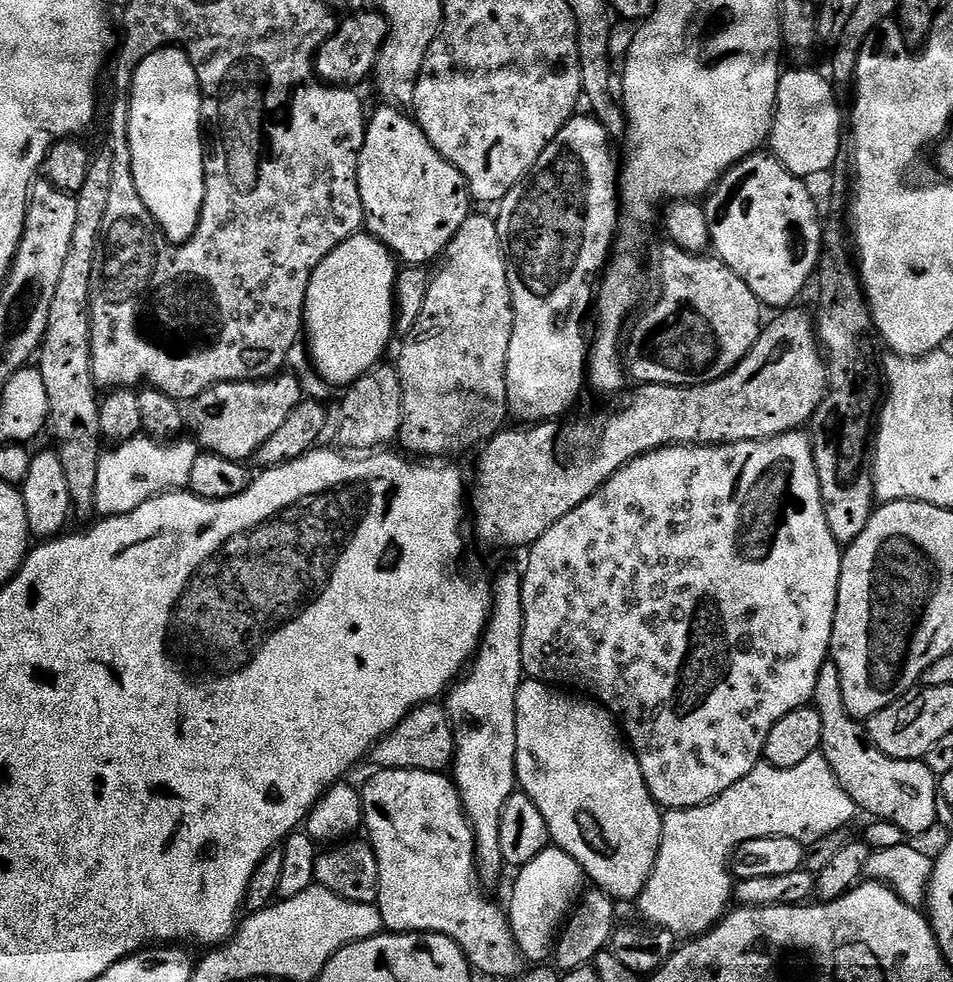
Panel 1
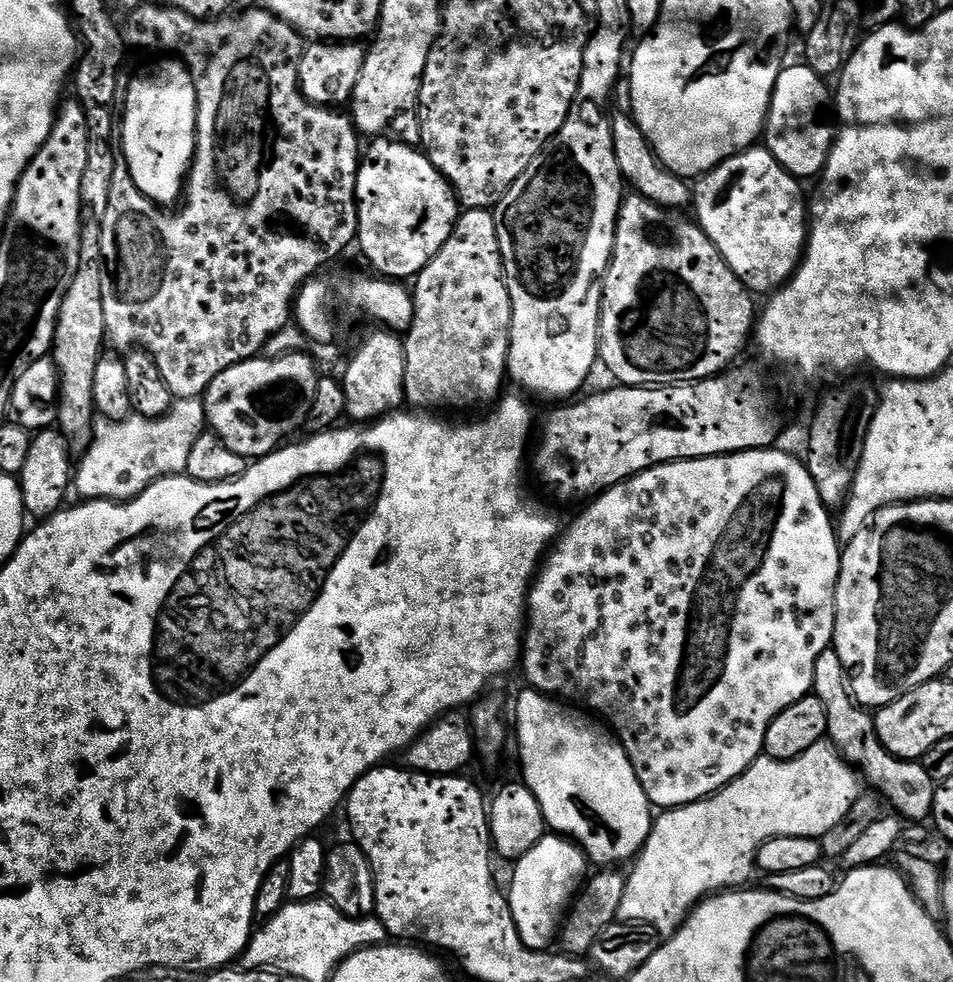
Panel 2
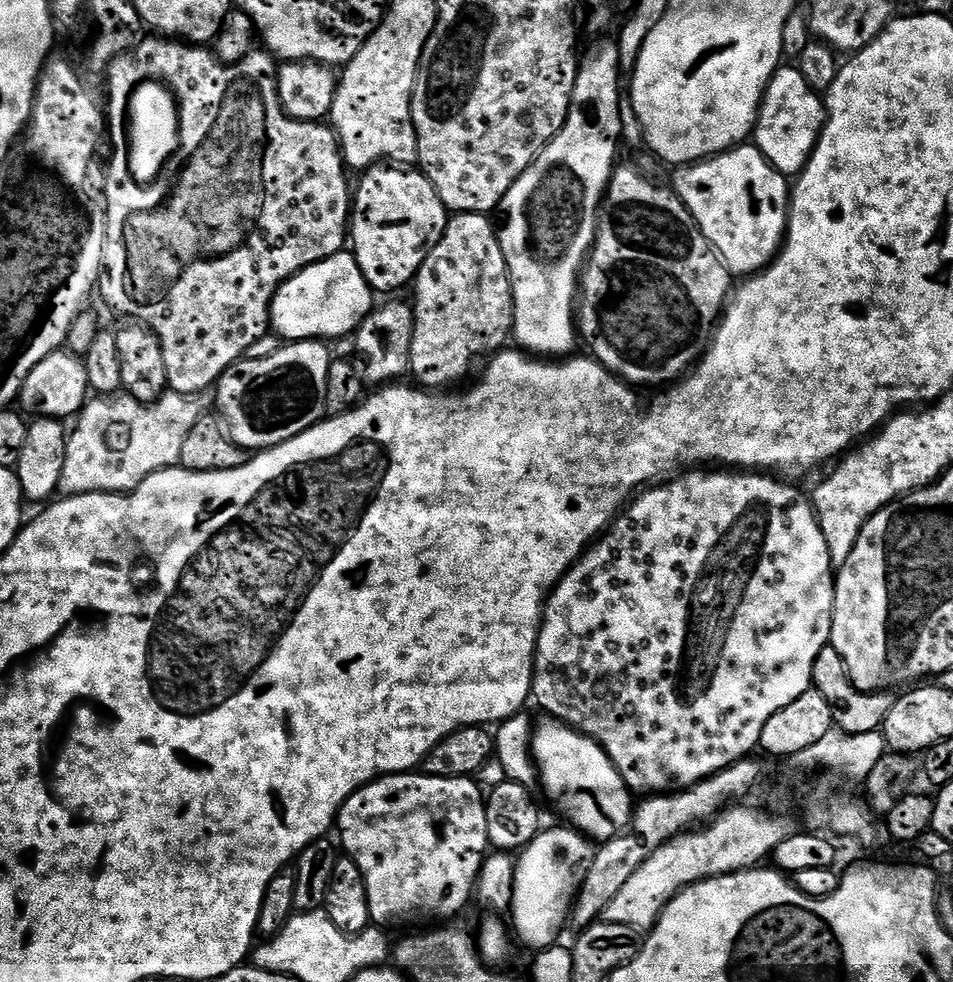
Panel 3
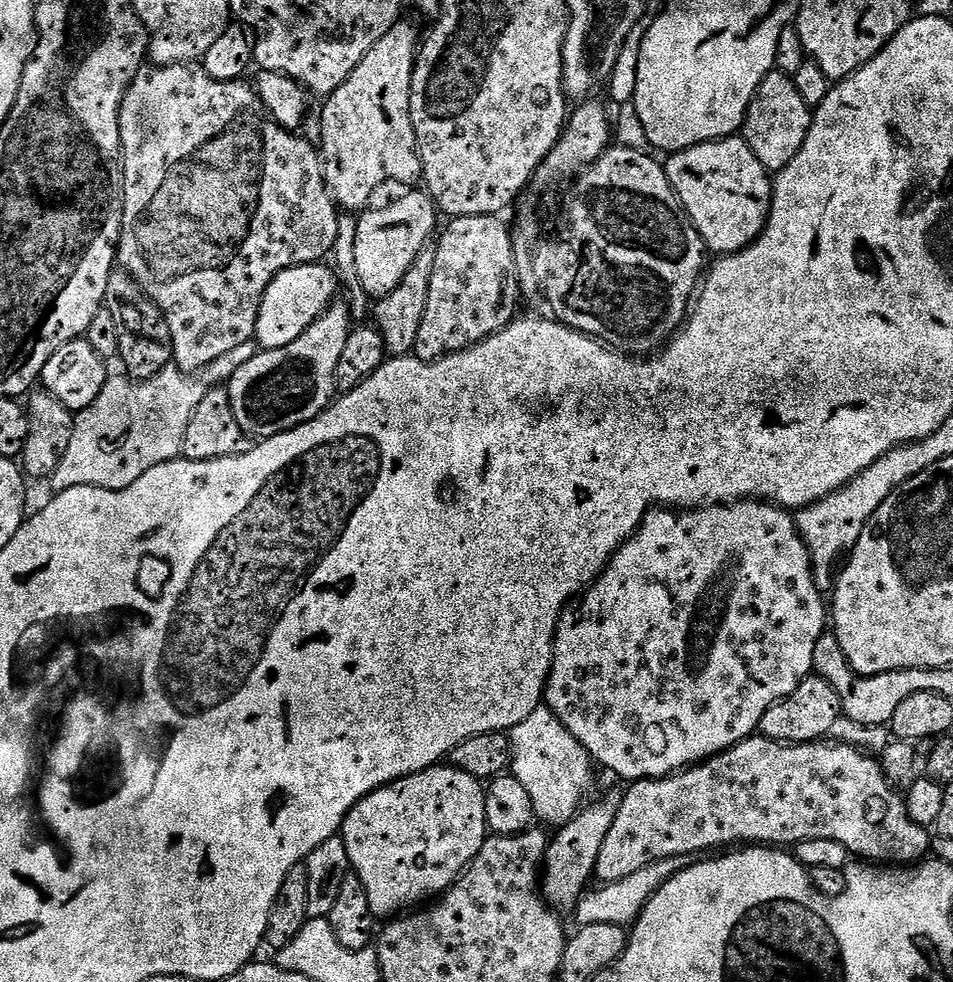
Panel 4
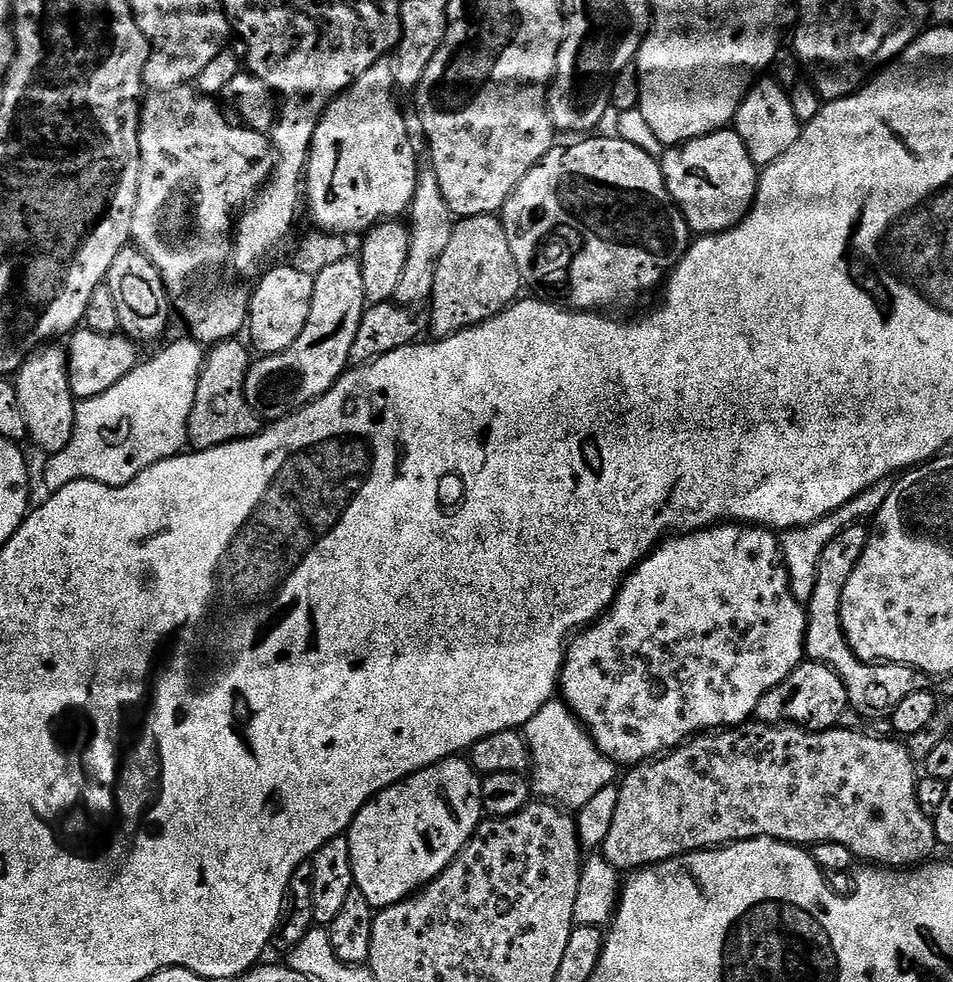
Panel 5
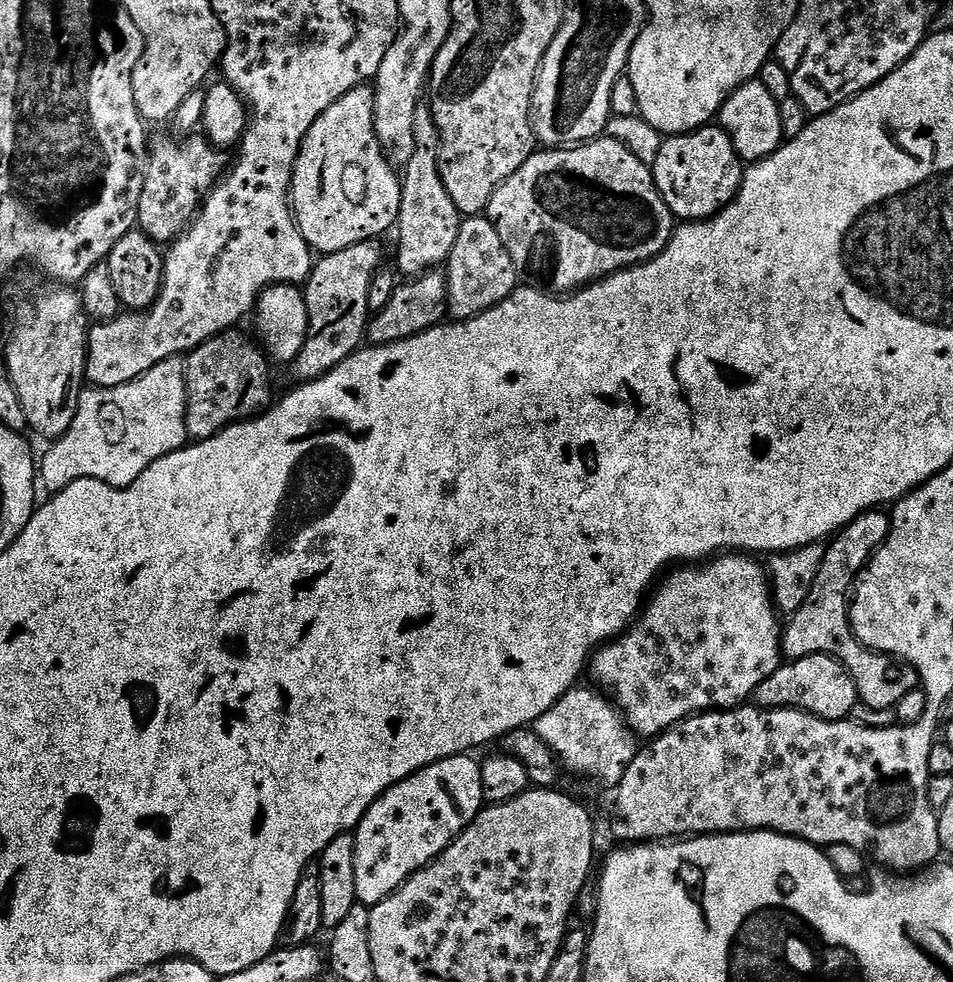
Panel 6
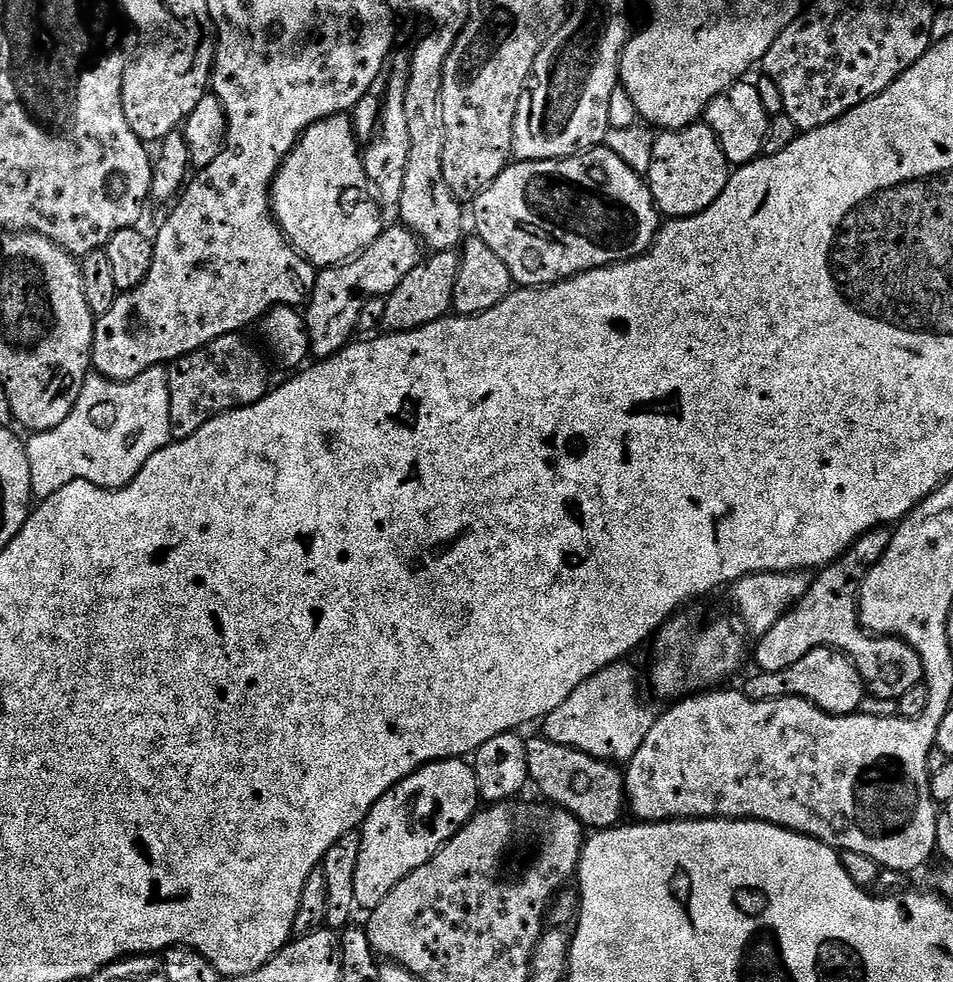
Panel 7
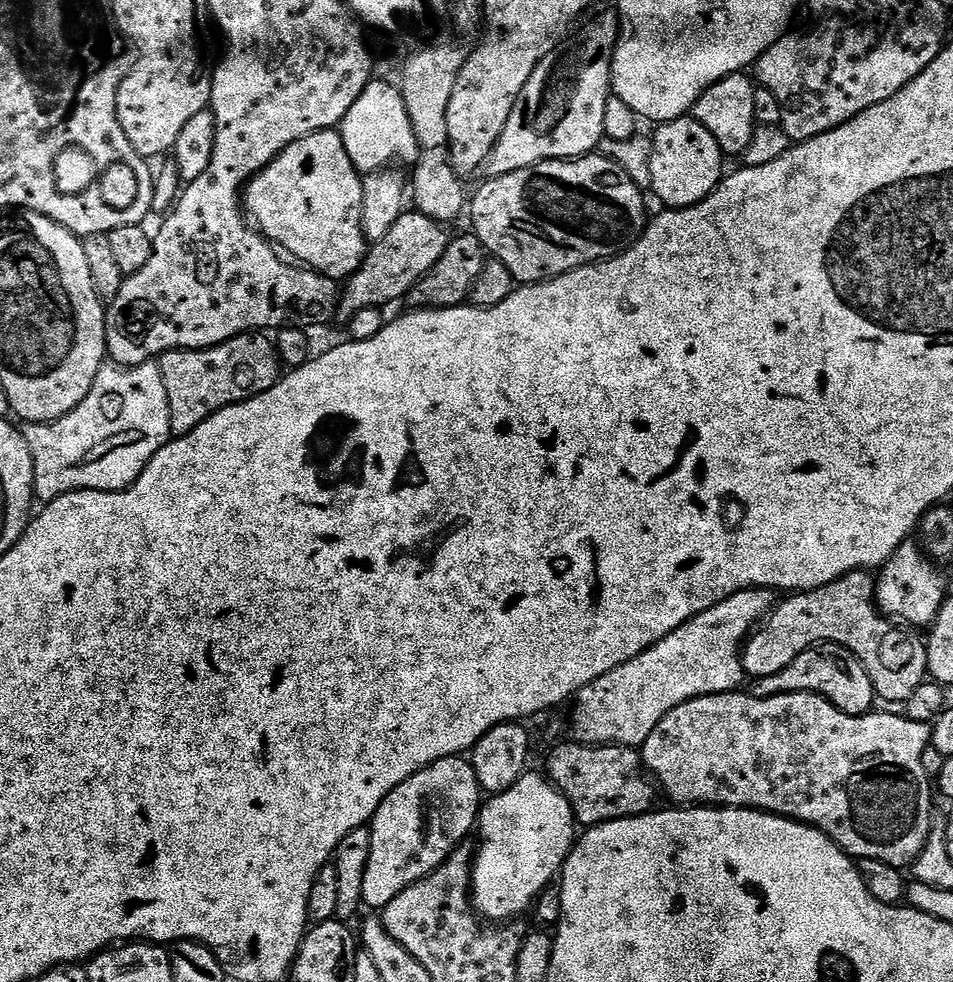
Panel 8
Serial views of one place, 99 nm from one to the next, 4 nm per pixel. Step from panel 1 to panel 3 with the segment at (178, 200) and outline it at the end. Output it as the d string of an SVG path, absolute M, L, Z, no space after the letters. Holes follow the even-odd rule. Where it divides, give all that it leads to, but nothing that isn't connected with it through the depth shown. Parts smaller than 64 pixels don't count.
M159 81L139 84L129 100L129 155L131 174L140 183L152 183L179 151L179 105L170 88Z

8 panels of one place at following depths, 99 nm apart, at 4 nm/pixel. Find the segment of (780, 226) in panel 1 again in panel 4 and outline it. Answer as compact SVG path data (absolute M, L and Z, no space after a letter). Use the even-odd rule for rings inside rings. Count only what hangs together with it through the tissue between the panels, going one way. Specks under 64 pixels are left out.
M739 135L673 152L664 164L670 186L705 245L716 254L741 252L764 232L772 212L773 177Z

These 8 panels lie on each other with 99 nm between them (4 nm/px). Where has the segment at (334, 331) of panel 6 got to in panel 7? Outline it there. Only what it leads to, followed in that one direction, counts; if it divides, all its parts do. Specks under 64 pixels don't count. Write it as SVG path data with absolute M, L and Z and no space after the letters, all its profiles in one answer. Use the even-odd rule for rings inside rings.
M385 227L382 235L359 256L335 264L332 268L325 268L317 275L312 299L306 304L307 329L313 357L327 358L348 347L355 337L352 335L357 335L358 318L365 302L371 296L383 297L386 290L396 288L398 282L402 282L402 278L414 270L414 266L422 263L420 239L409 228L395 227Z

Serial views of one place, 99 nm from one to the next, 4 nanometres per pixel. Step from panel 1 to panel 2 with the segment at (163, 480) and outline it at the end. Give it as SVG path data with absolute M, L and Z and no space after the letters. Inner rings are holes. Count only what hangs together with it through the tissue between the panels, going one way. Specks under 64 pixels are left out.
M196 398L177 399L171 410L157 420L135 414L125 420L97 419L92 444L74 468L74 492L85 501L134 500L154 482L186 473L190 449L204 431L204 406Z

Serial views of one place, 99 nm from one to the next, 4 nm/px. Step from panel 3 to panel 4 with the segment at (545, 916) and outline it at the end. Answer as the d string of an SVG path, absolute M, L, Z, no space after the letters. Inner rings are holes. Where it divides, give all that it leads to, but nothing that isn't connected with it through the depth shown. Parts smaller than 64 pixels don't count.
M610 789L604 800L598 801L597 804L589 803L577 812L569 824L559 829L555 833L556 836L553 835L549 839L548 853L542 861L542 895L551 907L561 913L571 913L575 909L580 897L589 887L588 879L591 881L595 877L598 850L602 850L602 842L606 834L610 834L614 818L618 818L618 806L622 806L623 797L624 792L621 789Z

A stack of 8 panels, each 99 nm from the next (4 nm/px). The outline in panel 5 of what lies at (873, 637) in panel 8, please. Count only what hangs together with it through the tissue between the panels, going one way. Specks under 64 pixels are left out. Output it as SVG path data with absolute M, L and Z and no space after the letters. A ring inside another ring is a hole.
M860 522L851 524L846 530L834 534L826 550L822 550L818 562L818 586L814 586L814 598L810 598L806 605L808 629L804 655L809 660L830 666L838 678L842 678L851 711L858 713L865 721L886 720L891 718L894 710L898 710L898 705L905 698L910 698L910 694L925 691L930 680L923 672L918 672L903 662L873 662L858 658L842 630L842 590L846 590L850 574L854 574L854 566L858 566L866 550L870 532L864 527Z

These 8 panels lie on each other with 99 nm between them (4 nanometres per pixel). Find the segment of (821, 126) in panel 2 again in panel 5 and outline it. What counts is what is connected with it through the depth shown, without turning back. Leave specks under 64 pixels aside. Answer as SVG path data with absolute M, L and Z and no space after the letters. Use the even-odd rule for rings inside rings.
M761 78L753 84L742 106L738 106L734 121L734 130L738 138L742 138L742 146L746 146L757 166L767 166L782 158L782 154L786 154L786 150L798 142L801 127L794 115L794 108L790 106L788 89L771 78Z

